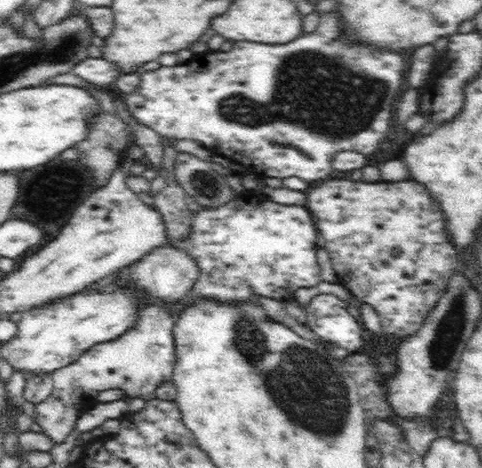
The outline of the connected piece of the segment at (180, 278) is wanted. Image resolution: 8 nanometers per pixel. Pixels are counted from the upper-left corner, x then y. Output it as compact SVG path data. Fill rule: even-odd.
M171 242L112 274L108 281L113 281L114 287L130 289L140 295L133 325L120 336L85 350L78 360L68 366L48 374L53 382L53 390L43 402L36 405L37 423L34 428L44 432L54 443L64 442L70 434L74 434L79 416L82 410L86 410L86 406L83 406L85 400L95 398L99 392L109 388L124 390L127 399L154 400L158 386L171 382L173 378L173 326L176 317L169 312L169 306L192 290L198 276L199 269L194 260Z

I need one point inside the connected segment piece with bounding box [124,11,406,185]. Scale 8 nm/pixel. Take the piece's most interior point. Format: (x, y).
(286, 110)

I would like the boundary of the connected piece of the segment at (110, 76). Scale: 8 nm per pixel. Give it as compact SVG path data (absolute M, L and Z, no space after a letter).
M89 58L82 60L80 64L75 64L74 75L79 76L95 87L106 90L113 90L118 76L122 76L116 66L107 60L100 58Z

